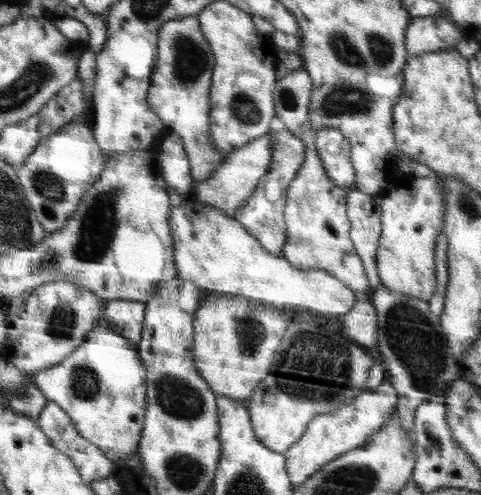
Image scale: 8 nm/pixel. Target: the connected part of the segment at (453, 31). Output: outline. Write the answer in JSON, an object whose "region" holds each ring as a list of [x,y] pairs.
{"region":[[[411,17],[407,23],[405,47],[409,57],[450,49],[462,38],[460,29],[450,19]]]}

